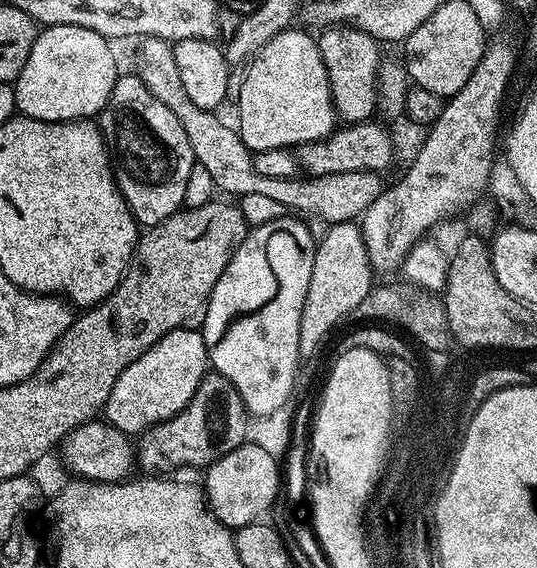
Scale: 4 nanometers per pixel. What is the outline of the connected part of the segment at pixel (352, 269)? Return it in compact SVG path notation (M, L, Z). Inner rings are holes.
M342 221L327 230L314 246L312 279L308 279L308 295L304 295L298 339L298 352L302 355L312 352L341 323L342 317L349 318L372 288L369 269L372 257L362 242L359 226L354 221Z

